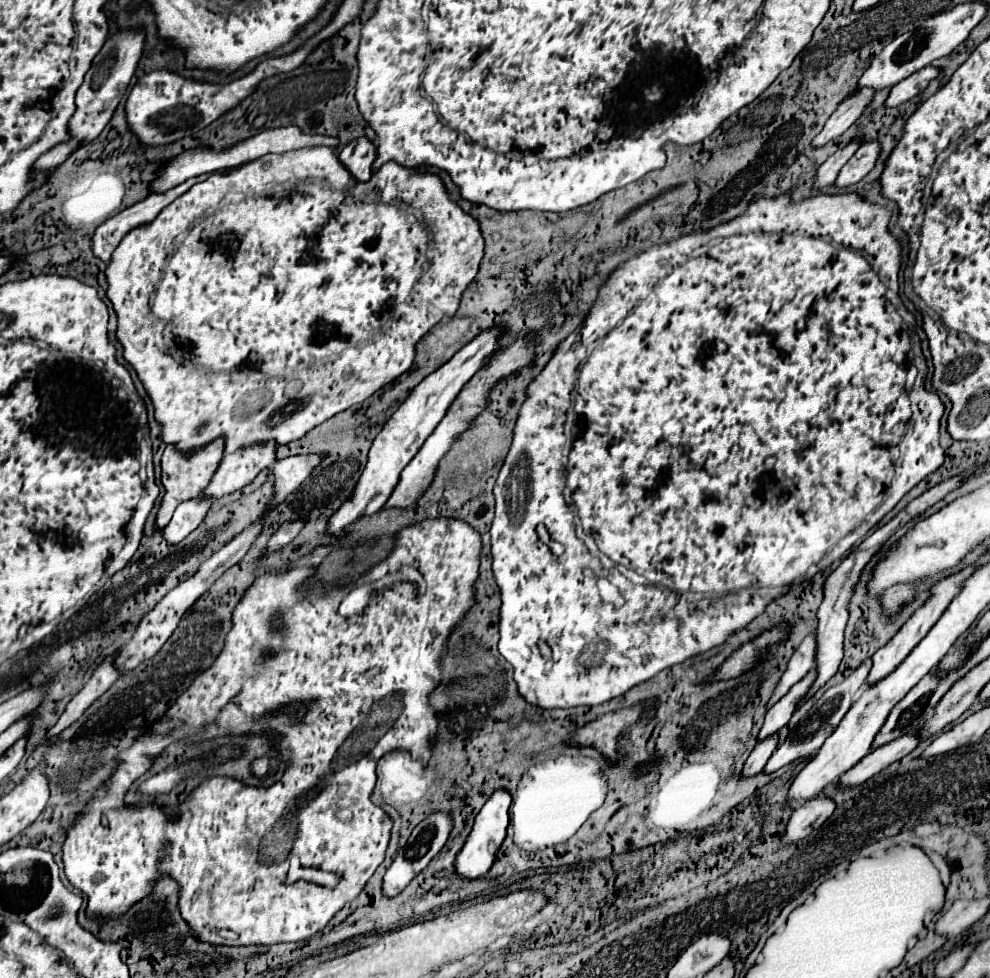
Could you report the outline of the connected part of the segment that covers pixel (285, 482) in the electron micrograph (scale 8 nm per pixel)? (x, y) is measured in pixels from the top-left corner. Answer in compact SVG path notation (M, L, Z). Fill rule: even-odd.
M308 453L308 455L292 455L286 459L280 459L272 467L274 475L274 493L268 501L266 511L272 511L276 505L280 505L290 493L294 493L316 469L318 463L322 463L324 455L320 453Z

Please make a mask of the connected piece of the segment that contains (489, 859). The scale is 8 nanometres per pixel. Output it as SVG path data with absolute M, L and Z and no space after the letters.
M496 791L486 803L484 807L480 809L480 813L476 815L476 821L474 821L474 827L470 831L470 835L466 837L466 843L464 847L458 851L456 859L454 859L454 869L456 869L456 875L460 879L478 879L478 877L484 877L494 861L496 861L496 853L506 837L506 829L508 829L508 807L510 807L510 795L508 791Z

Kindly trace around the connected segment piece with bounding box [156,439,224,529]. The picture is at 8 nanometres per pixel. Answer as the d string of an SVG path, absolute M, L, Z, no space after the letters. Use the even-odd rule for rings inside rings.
M216 439L210 445L206 445L204 449L198 449L194 453L178 453L174 449L174 445L168 445L164 455L162 455L162 485L164 485L164 499L162 505L158 509L156 515L156 527L164 529L168 525L168 521L172 519L172 513L176 511L176 507L188 499L196 499L202 495L202 491L208 487L208 483L212 481L214 471L218 469L218 463L222 459L224 453L224 441Z

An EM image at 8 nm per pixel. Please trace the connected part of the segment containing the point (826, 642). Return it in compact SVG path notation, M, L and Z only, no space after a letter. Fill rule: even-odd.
M962 473L962 475L956 475L956 477L944 481L944 483L936 485L936 487L924 491L918 499L914 499L912 503L908 503L908 507L902 509L890 523L886 523L884 527L880 527L878 531L874 531L870 537L866 537L866 539L864 539L864 541L862 541L862 543L860 543L860 545L858 545L858 547L856 547L856 549L854 549L842 563L840 563L840 567L838 567L836 571L830 573L830 577L828 577L826 583L824 583L824 601L822 601L822 605L820 605L820 609L818 609L818 631L816 631L818 651L816 651L816 663L814 663L816 679L814 679L814 685L810 685L812 689L810 689L808 697L804 697L804 699L796 705L796 709L802 707L802 705L804 705L804 703L806 703L806 701L808 701L820 687L824 687L826 681L828 681L830 677L834 677L834 673L838 671L838 665L840 665L840 661L842 661L842 653L844 653L844 645L842 645L842 641L844 641L844 627L846 627L846 621L848 621L848 601L850 601L850 597L852 597L852 587L858 583L860 573L862 573L862 569L868 565L868 561L872 559L872 555L880 551L880 547L888 541L888 537L890 537L898 527L902 527L902 525L904 525L906 521L910 521L914 515L922 513L924 509L928 509L930 505L934 505L936 501L940 501L946 493L950 493L952 489L956 489L966 477L968 477L968 475Z

